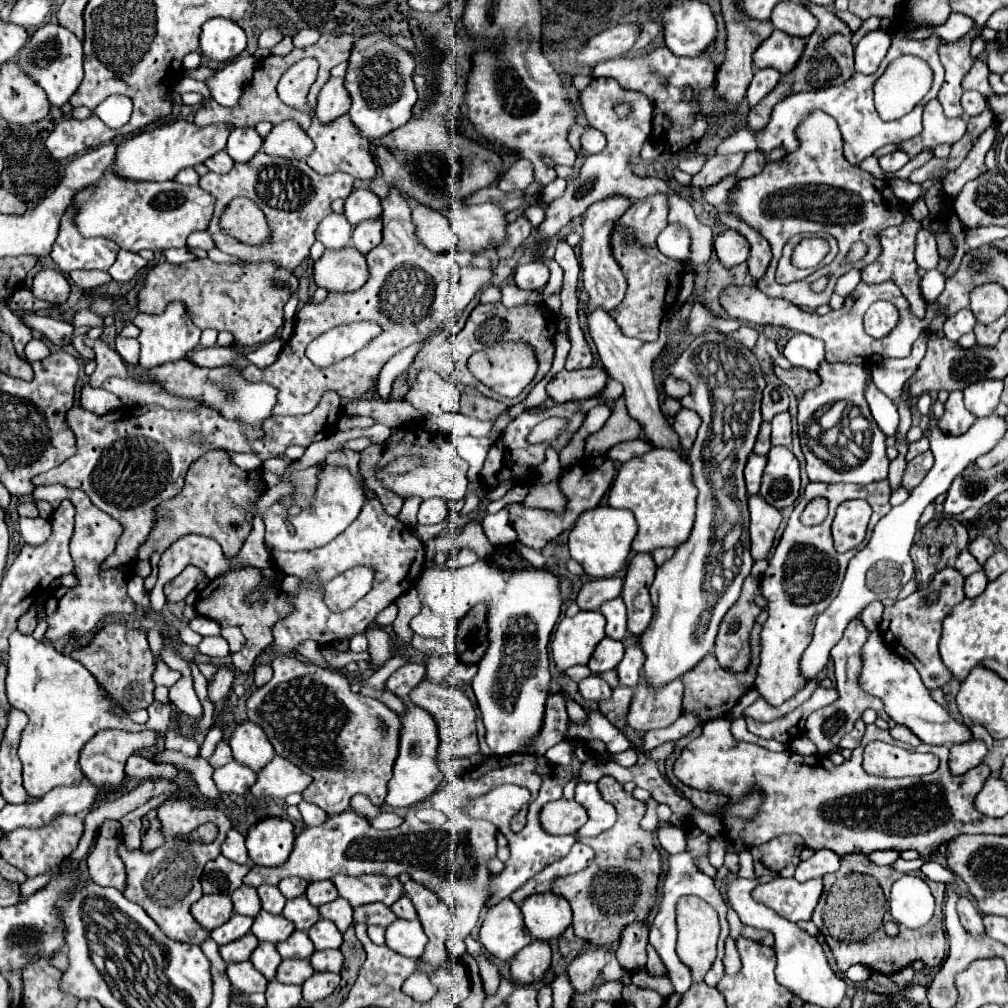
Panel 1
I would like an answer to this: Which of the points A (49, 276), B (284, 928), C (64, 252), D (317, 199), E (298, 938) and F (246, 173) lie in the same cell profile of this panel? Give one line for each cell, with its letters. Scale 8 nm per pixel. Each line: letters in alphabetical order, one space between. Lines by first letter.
A
B
C
D F
E

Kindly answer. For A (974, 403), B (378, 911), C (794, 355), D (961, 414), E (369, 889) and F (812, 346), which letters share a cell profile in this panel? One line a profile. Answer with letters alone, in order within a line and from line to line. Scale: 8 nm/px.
A
B
C F
D
E

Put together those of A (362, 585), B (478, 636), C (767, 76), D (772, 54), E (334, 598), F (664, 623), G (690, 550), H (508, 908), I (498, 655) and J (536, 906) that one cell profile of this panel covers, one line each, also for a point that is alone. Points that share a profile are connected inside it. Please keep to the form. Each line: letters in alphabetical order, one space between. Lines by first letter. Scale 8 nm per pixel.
A E
B
C
D
F G
H
I
J

